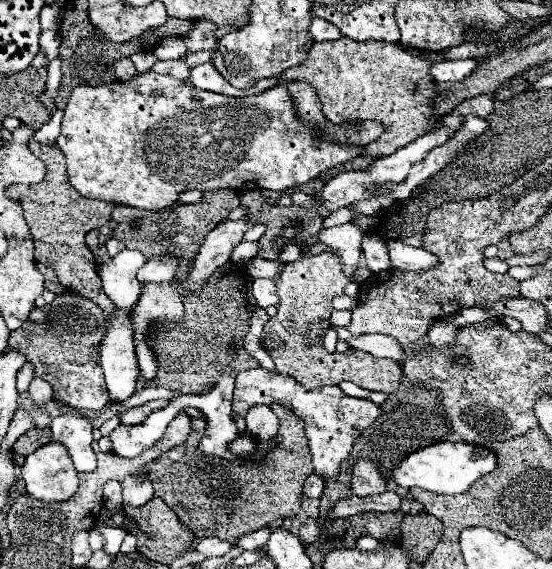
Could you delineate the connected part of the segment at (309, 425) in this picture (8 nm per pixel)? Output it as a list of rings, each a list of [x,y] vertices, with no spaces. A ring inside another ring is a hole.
[[[264,367],[240,371],[236,377],[234,389],[234,419],[236,415],[246,415],[246,411],[258,403],[272,405],[279,403],[292,409],[298,419],[304,421],[304,431],[310,445],[310,455],[316,473],[320,473],[326,481],[332,481],[336,473],[340,473],[340,463],[350,455],[356,437],[376,421],[380,415],[380,407],[372,401],[360,401],[346,395],[338,385],[326,385],[312,391],[306,391],[296,379],[284,377],[280,373],[270,373]]]

